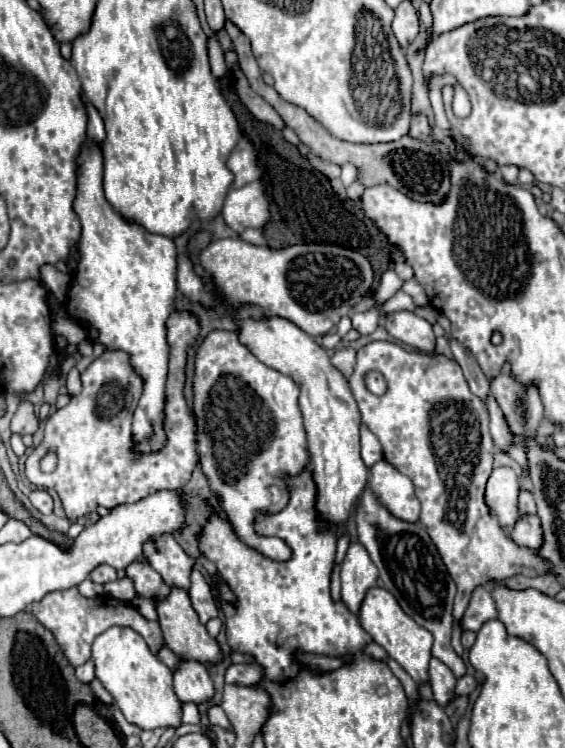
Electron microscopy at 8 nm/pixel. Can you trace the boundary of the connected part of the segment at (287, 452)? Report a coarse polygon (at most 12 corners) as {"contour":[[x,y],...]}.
{"contour":[[234,331],[196,353],[200,465],[246,545],[300,473],[298,387]]}

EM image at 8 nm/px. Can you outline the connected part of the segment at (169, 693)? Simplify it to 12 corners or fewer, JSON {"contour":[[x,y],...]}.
{"contour":[[140,633],[94,639],[96,679],[142,729],[180,725],[170,669]]}

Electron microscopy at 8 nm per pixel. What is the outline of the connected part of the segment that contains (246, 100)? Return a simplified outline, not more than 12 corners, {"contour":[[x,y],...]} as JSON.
{"contour":[[242,71],[236,75],[236,91],[248,111],[276,129],[286,123],[272,105],[250,89]]}

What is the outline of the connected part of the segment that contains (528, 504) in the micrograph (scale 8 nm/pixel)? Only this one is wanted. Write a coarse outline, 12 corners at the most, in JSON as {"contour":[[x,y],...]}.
{"contour":[[520,491],[520,513],[536,515],[536,503],[528,491]]}

